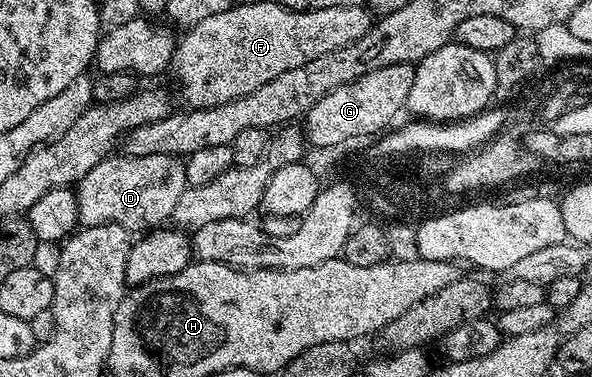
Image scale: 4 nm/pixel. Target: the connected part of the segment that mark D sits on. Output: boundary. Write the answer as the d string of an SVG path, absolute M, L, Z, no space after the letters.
M113 153L94 165L94 169L90 169L90 173L75 184L79 226L118 223L129 229L144 226L148 229L159 228L171 220L174 204L187 186L184 159L179 155L138 157Z

